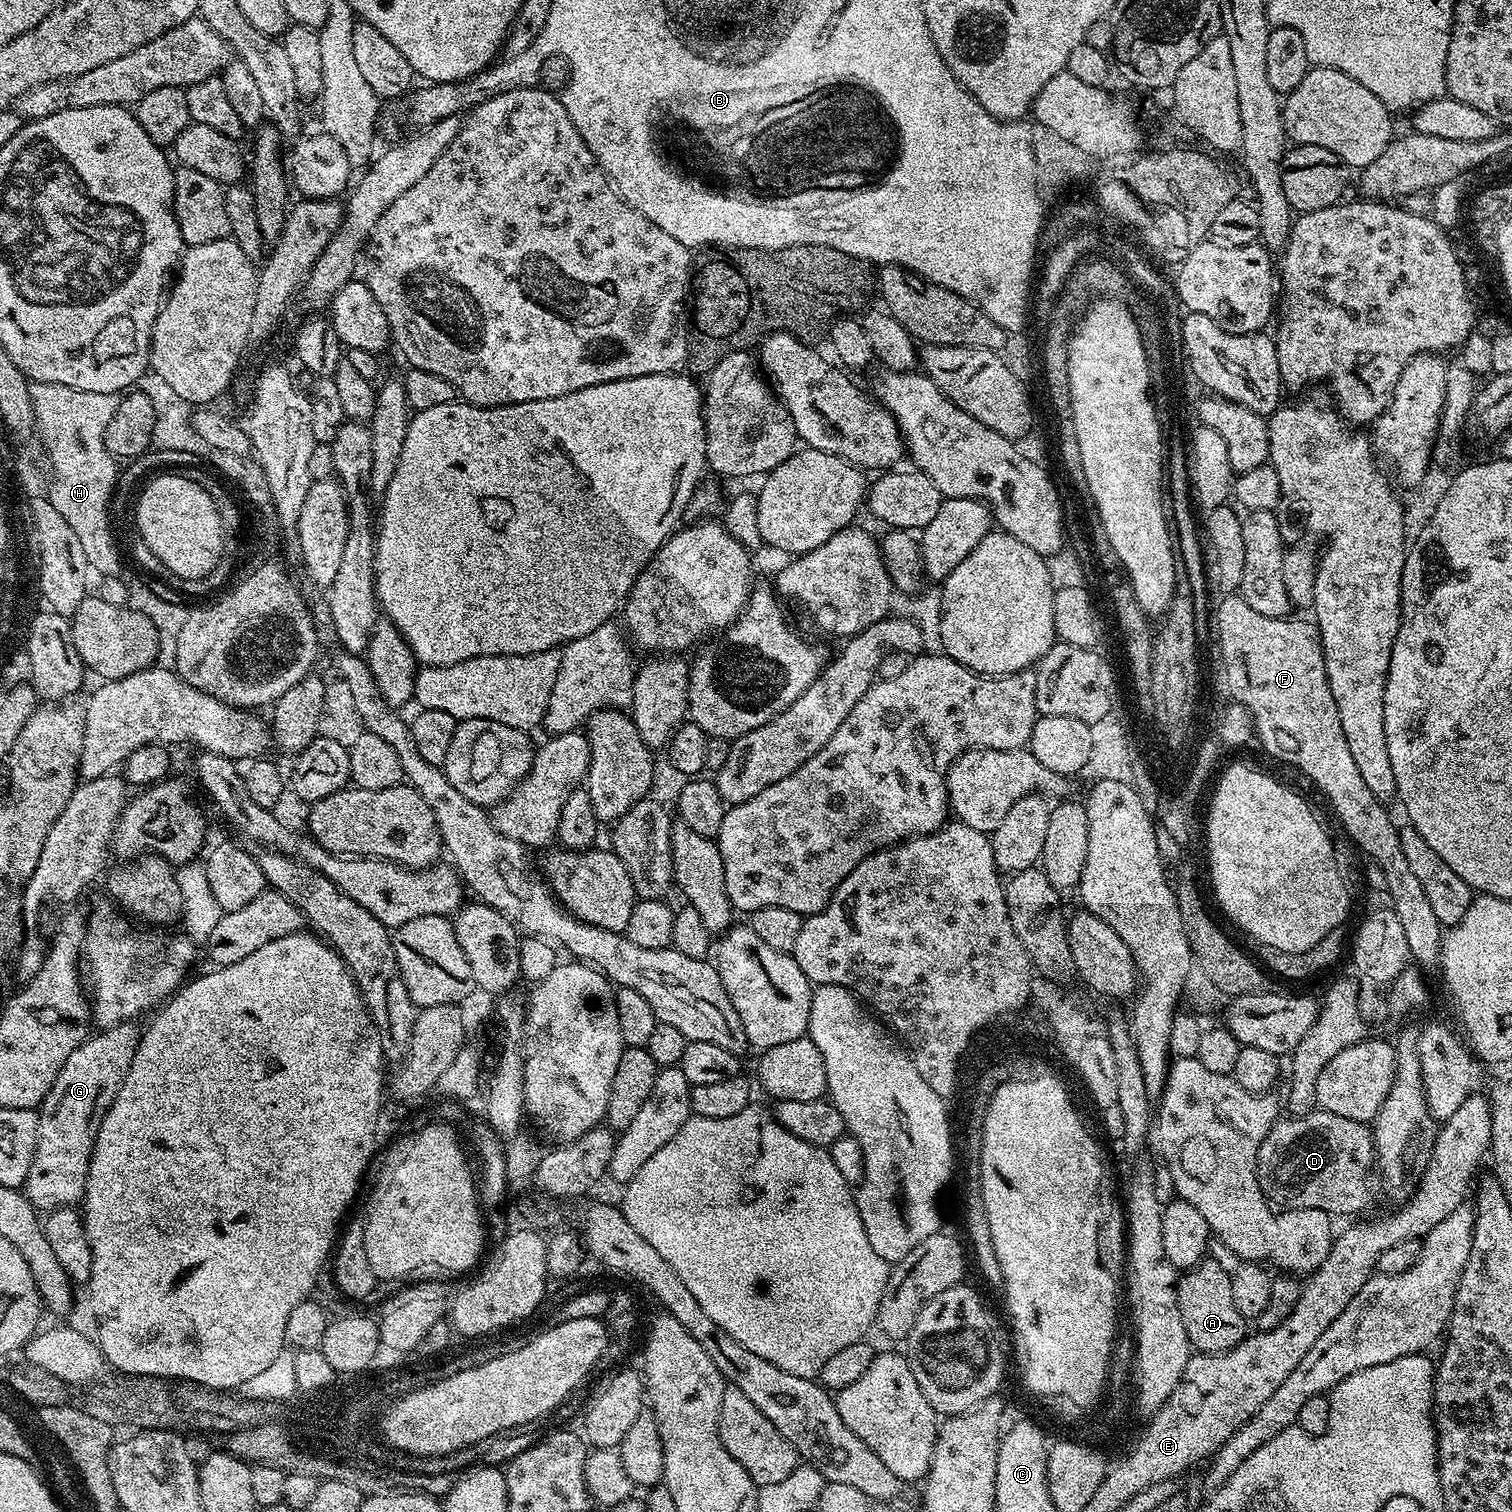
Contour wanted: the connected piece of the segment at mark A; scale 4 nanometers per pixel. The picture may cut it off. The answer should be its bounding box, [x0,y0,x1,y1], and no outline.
[1176,1258,1249,1356]

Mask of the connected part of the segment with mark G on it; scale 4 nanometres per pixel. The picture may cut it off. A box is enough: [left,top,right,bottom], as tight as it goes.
[23,1022,142,1210]

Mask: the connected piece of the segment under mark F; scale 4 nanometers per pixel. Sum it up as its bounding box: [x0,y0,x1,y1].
[1216,594,1442,969]

